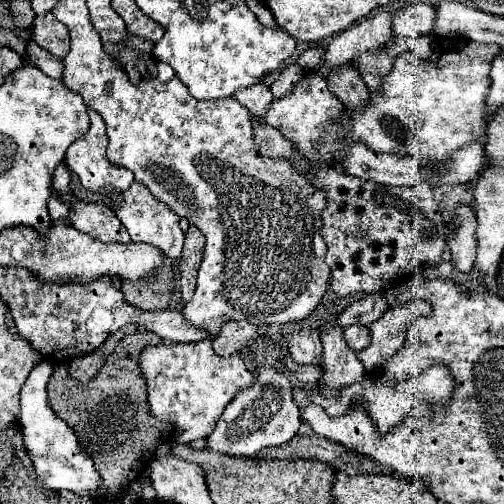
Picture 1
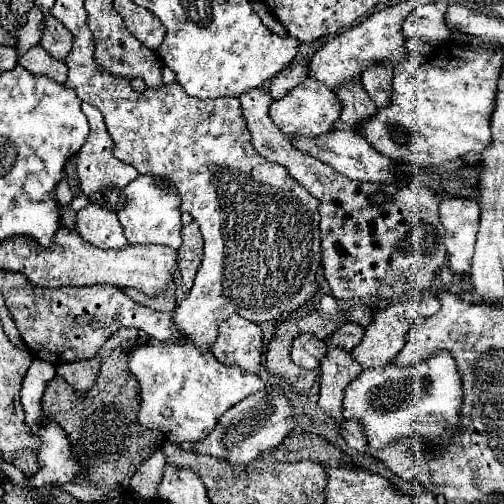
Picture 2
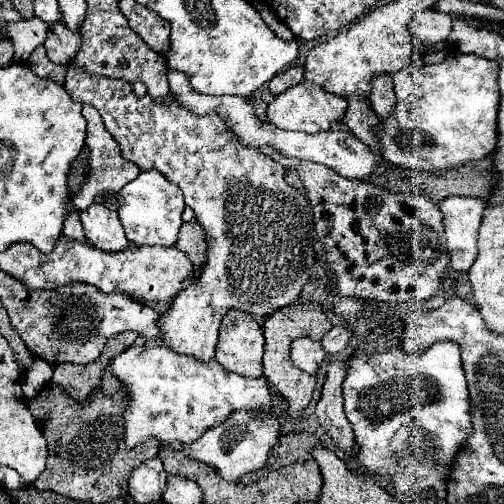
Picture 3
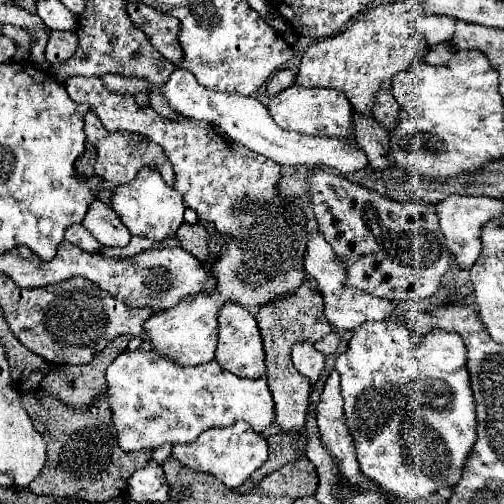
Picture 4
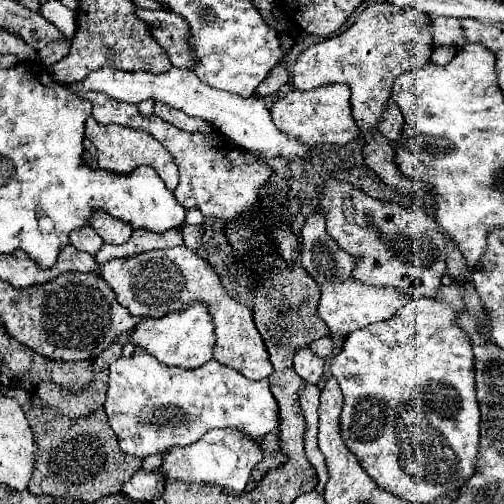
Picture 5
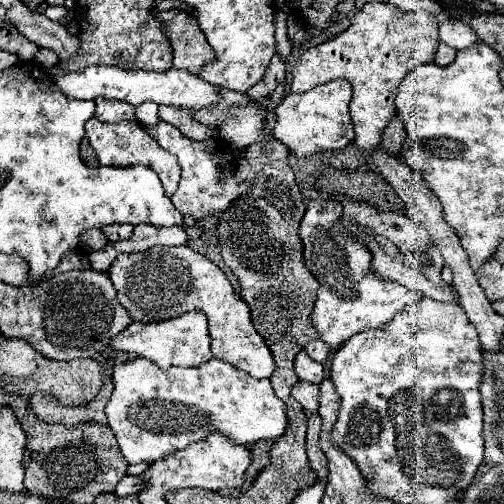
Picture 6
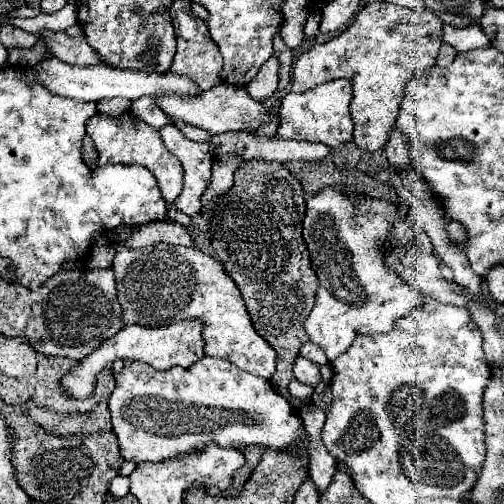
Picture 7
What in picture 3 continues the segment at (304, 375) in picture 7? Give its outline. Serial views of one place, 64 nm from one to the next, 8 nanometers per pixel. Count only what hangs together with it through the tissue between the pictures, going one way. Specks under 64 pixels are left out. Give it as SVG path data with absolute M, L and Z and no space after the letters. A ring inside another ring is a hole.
M298 338L292 342L292 362L296 368L304 370L306 374L316 376L324 358L326 352L320 348L320 342L310 338Z

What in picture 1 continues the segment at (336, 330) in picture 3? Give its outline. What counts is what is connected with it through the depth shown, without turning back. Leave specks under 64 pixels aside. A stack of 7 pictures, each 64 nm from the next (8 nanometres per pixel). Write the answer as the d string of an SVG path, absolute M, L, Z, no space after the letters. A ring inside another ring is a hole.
M348 326L348 328L344 328L344 334L342 334L342 336L344 336L344 342L346 342L354 352L366 348L368 342L370 342L370 332L368 332L366 326Z

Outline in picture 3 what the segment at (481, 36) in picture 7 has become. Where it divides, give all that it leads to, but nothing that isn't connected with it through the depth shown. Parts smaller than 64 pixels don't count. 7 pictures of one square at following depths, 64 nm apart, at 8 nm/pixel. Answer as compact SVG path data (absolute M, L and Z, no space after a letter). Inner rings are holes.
M424 10L418 12L410 20L410 32L416 36L422 44L434 46L438 42L446 42L452 30L452 20L444 12L434 12L434 10Z

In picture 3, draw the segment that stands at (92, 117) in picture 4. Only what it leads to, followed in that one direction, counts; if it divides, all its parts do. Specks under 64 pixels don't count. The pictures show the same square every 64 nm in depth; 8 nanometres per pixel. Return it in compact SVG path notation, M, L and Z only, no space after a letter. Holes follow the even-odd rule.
M84 104L82 114L84 114L86 122L88 122L86 146L90 148L90 172L88 172L88 180L84 182L82 190L76 194L74 204L76 204L76 208L82 208L82 210L84 210L84 208L88 208L88 206L94 202L94 198L96 198L98 192L124 188L128 182L132 182L132 180L138 176L140 168L138 168L134 162L124 160L124 154L122 154L122 150L120 150L120 144L116 142L116 138L114 138L112 134L108 134L108 130L104 128L104 122L102 122L100 114L96 112L96 108Z

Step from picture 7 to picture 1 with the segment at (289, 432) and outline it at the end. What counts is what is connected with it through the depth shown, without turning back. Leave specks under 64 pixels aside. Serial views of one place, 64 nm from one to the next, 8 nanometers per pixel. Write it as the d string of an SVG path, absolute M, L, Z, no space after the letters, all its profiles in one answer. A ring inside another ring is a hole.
M210 340L192 344L168 344L144 348L140 352L140 372L146 378L148 414L156 420L168 420L174 426L174 440L188 444L212 434L224 408L238 392L254 384L254 374L242 358L220 358L210 348Z

